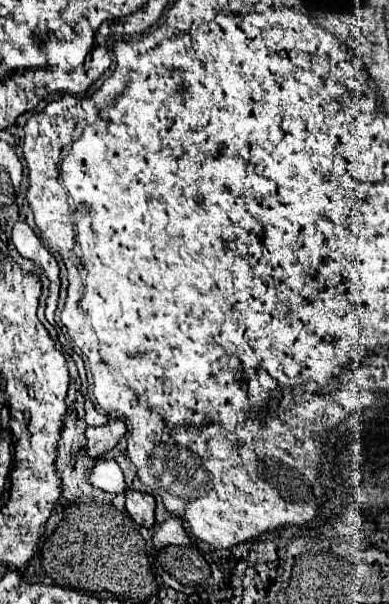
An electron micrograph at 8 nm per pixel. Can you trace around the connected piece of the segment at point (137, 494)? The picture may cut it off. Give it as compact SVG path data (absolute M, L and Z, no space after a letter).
M127 489L125 491L125 509L143 527L151 527L155 523L155 517L153 517L155 499L149 493Z

